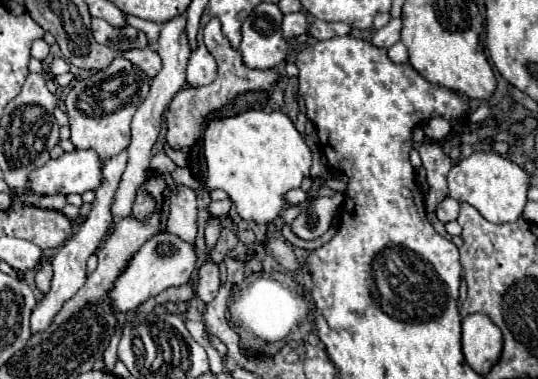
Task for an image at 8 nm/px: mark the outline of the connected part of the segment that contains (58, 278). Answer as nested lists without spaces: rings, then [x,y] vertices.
[[[123,150],[121,154],[109,158],[103,166],[103,178],[105,182],[95,190],[95,202],[91,206],[91,212],[87,216],[87,220],[81,224],[79,232],[73,234],[61,248],[59,252],[55,254],[51,266],[53,266],[53,280],[51,280],[51,290],[41,298],[37,300],[33,312],[31,312],[31,334],[37,334],[37,332],[43,332],[49,328],[49,324],[53,322],[53,318],[57,316],[57,312],[63,308],[63,304],[75,296],[75,292],[85,284],[85,262],[87,258],[97,250],[97,246],[101,244],[101,240],[105,238],[109,226],[111,226],[111,202],[113,202],[113,194],[117,190],[117,184],[121,180],[121,174],[125,170],[125,164],[127,164],[127,152]]]

